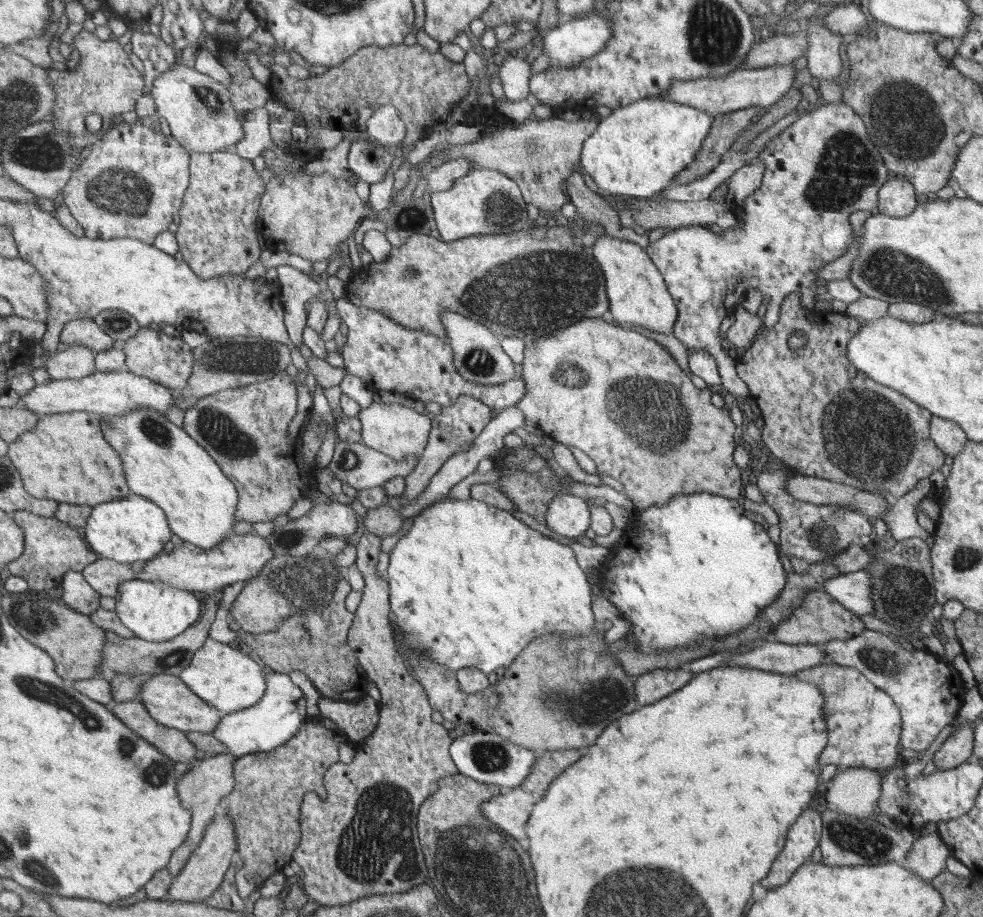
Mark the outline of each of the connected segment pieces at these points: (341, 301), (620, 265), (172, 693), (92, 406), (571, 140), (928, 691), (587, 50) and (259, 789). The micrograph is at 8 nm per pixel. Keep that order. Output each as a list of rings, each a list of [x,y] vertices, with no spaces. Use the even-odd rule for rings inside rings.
[[[346,296],[339,298],[334,305],[348,330],[346,343],[341,348],[344,369],[361,378],[373,392],[398,392],[417,401],[436,402],[441,406],[450,406],[460,396],[468,395],[498,410],[519,403],[527,392],[522,375],[509,380],[508,384],[497,386],[466,380],[455,367],[455,352],[451,344],[432,333],[406,328],[376,309],[352,304]]]
[[[605,233],[596,239],[593,255],[607,280],[609,309],[614,320],[621,326],[641,326],[652,332],[670,335],[679,318],[679,307],[650,254],[639,244],[618,240],[615,235]]]
[[[158,674],[146,677],[136,698],[147,708],[154,720],[182,732],[214,732],[224,713],[202,700],[178,675]]]
[[[128,370],[100,372],[80,379],[51,379],[45,384],[36,384],[20,402],[31,411],[40,415],[62,414],[68,412],[98,413],[101,416],[122,416],[138,408],[154,408],[164,415],[174,406],[174,396],[165,385],[138,376]]]
[[[595,110],[591,111],[593,111],[592,120],[580,118],[578,122],[566,122],[566,120],[553,117],[549,120],[532,118],[519,127],[508,126],[504,130],[500,130],[500,132],[488,132],[486,136],[470,144],[448,143],[449,147],[442,149],[440,154],[446,154],[447,160],[471,160],[473,168],[496,169],[498,172],[507,173],[512,180],[517,182],[524,195],[524,200],[527,200],[528,204],[533,204],[544,214],[556,214],[569,199],[565,193],[568,177],[573,172],[582,172],[581,148],[583,147],[583,142],[592,136],[596,131],[596,126],[602,120],[600,114]]]
[[[866,629],[858,636],[831,640],[823,646],[829,664],[857,668],[892,698],[901,716],[900,746],[922,755],[938,738],[938,734],[956,718],[967,688],[954,666],[925,651],[919,644],[916,644],[914,651],[908,651],[901,643],[901,638]]]
[[[596,10],[595,12],[588,14],[587,18],[580,18],[576,20],[570,20],[562,25],[555,26],[554,29],[548,32],[542,40],[537,39],[536,42],[541,41],[543,46],[543,55],[549,58],[549,67],[572,67],[580,66],[584,60],[594,57],[598,52],[607,47],[608,41],[612,38],[612,30],[610,24],[608,24],[607,16],[604,16],[603,12]]]
[[[320,715],[307,719],[301,729],[288,741],[287,744],[276,748],[270,753],[247,754],[238,758],[235,765],[235,785],[230,794],[219,802],[219,812],[228,815],[229,811],[235,824],[237,836],[237,852],[244,862],[240,873],[235,876],[235,883],[239,896],[244,899],[250,894],[258,892],[258,886],[269,876],[281,872],[286,864],[291,862],[296,846],[300,842],[300,804],[306,792],[316,792],[321,800],[327,797],[327,790],[323,783],[332,764],[340,762],[340,748],[344,744],[352,743],[339,725],[329,718]]]

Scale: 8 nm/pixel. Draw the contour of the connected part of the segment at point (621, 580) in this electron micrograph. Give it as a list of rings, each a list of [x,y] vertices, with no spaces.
[[[711,493],[702,494],[686,494],[686,496],[676,496],[674,500],[670,500],[666,506],[655,506],[642,509],[637,514],[638,524],[634,524],[634,528],[624,532],[623,538],[619,545],[615,545],[607,554],[603,566],[597,568],[598,585],[603,594],[606,594],[608,601],[616,606],[622,618],[629,622],[629,633],[624,637],[633,638],[639,646],[639,650],[648,654],[657,650],[657,648],[676,646],[697,646],[703,638],[723,638],[746,628],[755,621],[757,615],[760,614],[768,605],[774,603],[778,599],[778,594],[782,592],[786,586],[786,572],[784,566],[778,558],[778,546],[770,540],[770,536],[766,534],[764,526],[750,520],[746,516],[745,509],[730,498],[722,496],[714,496]]]

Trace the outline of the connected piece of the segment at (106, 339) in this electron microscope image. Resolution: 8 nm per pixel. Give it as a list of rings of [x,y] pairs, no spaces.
[[[74,319],[66,323],[59,340],[64,340],[64,347],[65,344],[68,344],[68,347],[84,346],[95,353],[112,349],[115,341],[93,319]]]

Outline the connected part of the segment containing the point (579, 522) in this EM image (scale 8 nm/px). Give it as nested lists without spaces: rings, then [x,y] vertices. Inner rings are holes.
[[[566,493],[548,504],[545,520],[549,530],[572,539],[584,535],[591,527],[591,511],[587,501]]]

